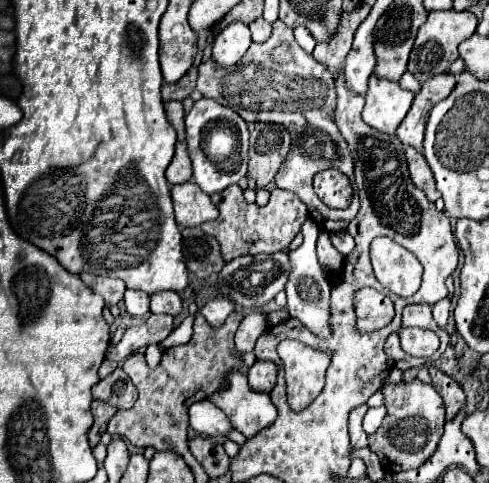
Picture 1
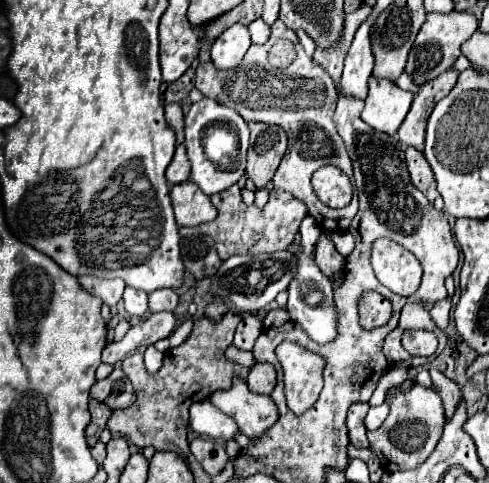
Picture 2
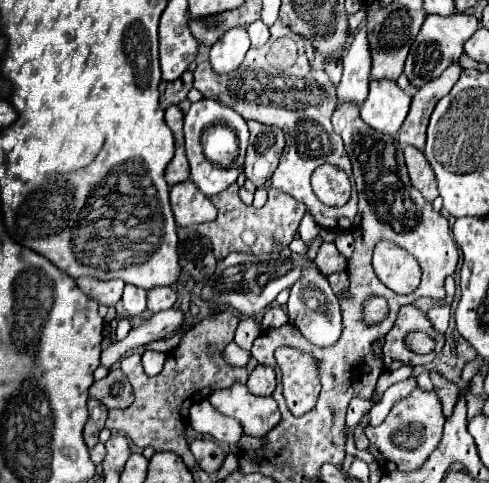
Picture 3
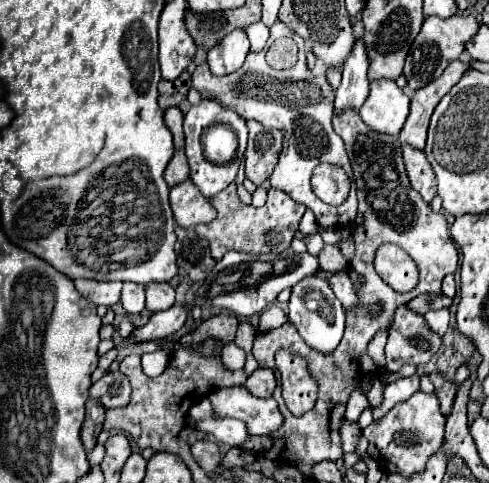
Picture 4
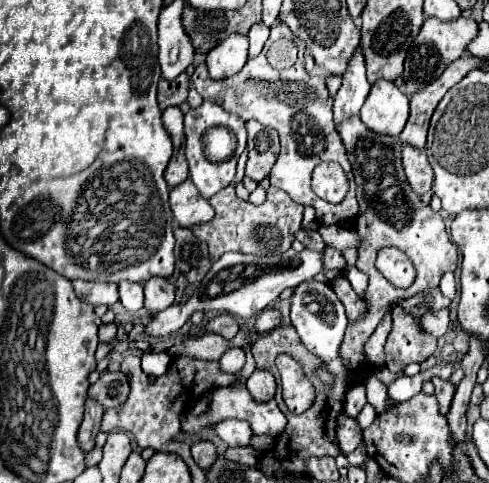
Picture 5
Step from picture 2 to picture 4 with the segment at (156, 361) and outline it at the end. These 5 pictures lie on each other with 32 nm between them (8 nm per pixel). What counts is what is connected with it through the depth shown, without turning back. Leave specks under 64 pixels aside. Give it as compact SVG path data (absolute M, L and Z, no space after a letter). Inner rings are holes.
M150 352L150 354L142 354L142 368L148 376L160 376L160 372L164 372L168 362L168 354L166 352Z

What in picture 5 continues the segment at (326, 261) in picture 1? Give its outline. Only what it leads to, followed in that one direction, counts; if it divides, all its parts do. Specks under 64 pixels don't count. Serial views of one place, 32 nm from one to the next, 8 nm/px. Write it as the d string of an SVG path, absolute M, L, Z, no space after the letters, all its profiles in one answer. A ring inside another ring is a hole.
M332 246L325 247L323 263L327 269L345 270L346 268L346 261L342 252Z

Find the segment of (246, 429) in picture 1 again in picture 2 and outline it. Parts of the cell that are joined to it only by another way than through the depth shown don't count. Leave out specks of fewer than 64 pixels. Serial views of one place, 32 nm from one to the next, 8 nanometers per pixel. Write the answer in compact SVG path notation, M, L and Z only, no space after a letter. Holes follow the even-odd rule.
M240 376L232 378L228 390L216 390L210 402L230 416L248 438L260 436L260 432L266 432L278 420L278 408L272 398L250 392L246 380Z

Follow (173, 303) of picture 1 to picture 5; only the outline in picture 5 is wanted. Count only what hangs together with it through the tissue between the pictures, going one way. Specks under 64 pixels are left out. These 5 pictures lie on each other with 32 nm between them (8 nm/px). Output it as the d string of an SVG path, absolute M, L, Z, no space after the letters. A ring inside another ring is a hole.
M150 280L144 286L144 294L146 294L144 306L152 314L156 314L160 310L166 310L174 302L174 286L168 280Z

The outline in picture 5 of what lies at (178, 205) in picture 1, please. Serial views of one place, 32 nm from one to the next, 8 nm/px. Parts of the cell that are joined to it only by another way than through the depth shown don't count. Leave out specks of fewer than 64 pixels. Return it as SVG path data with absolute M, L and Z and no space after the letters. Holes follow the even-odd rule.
M190 178L170 190L170 208L174 212L174 220L184 228L192 228L214 218L214 208L200 196Z

